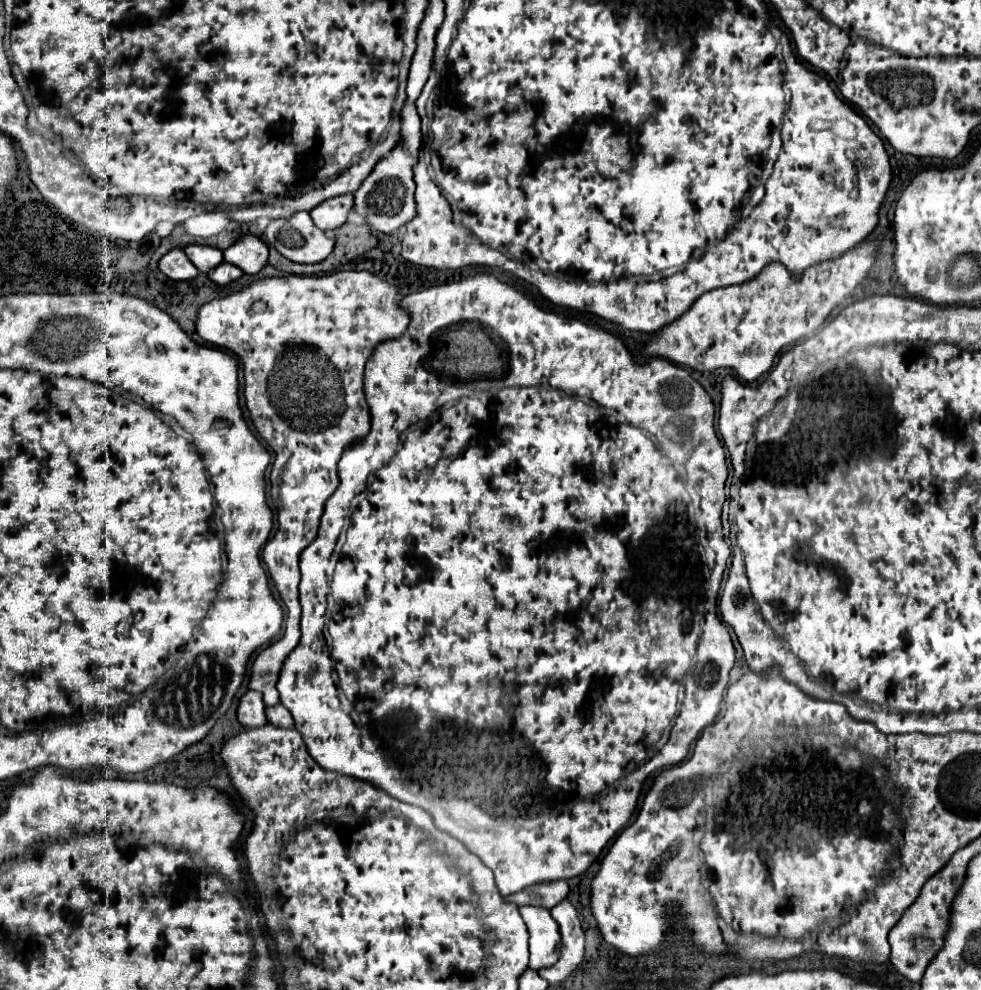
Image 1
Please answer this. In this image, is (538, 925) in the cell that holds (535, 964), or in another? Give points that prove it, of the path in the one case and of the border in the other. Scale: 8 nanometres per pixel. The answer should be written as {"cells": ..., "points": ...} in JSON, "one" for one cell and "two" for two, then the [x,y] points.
{"cells":"one","points":[[537,944]]}

